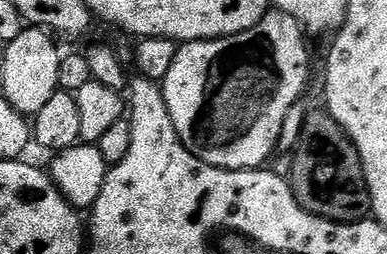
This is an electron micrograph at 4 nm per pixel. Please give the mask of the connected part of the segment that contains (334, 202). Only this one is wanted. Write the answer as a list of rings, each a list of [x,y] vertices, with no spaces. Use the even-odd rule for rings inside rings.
[[[312,109],[308,113],[301,128],[299,143],[295,145],[290,158],[291,191],[294,192],[295,200],[302,210],[308,210],[313,216],[340,224],[361,222],[368,217],[371,193],[367,191],[367,177],[359,153],[351,143],[351,138],[326,109]]]

